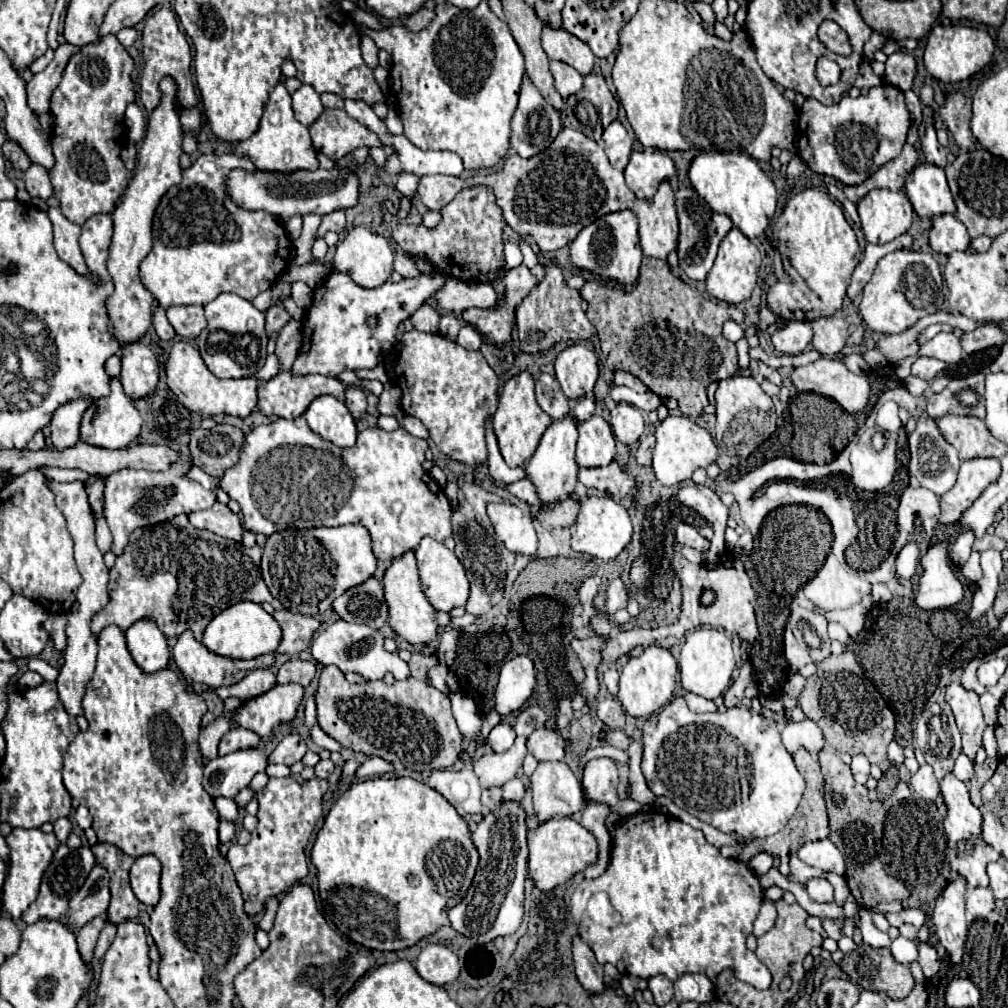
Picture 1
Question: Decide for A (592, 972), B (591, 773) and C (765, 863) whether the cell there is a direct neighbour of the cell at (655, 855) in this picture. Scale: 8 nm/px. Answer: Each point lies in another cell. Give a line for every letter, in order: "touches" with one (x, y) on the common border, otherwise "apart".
A: touches (591, 949)
B: touches (633, 813)
C: touches (752, 870)

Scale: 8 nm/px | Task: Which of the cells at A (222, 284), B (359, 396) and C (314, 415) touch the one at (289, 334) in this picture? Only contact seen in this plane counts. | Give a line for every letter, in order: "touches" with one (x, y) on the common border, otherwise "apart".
A: apart
B: apart
C: apart

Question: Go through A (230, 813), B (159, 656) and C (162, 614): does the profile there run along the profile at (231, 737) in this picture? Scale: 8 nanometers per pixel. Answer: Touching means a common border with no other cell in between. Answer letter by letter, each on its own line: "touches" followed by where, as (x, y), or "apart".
A: apart
B: apart
C: apart

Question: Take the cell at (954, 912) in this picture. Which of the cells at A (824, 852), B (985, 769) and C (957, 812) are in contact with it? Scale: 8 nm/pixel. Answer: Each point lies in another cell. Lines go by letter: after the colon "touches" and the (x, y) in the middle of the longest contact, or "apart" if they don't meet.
A: apart
B: apart
C: touches (964, 880)

